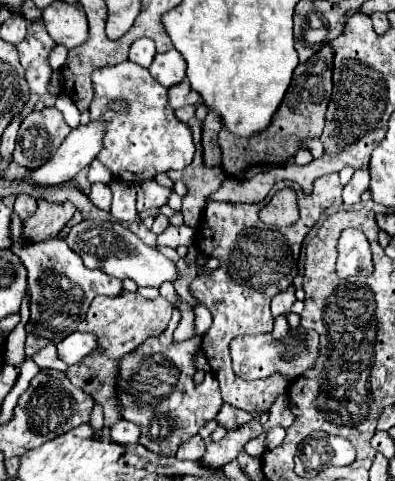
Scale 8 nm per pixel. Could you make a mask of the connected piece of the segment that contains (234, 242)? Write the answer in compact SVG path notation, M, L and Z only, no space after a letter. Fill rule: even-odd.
M326 174L320 176L314 182L314 188L310 194L306 194L300 186L298 186L298 208L300 208L300 218L296 224L288 226L288 228L268 228L262 224L262 220L258 218L258 210L268 202L262 200L258 204L232 204L232 202L208 202L204 208L204 216L196 228L196 240L194 244L198 246L198 252L202 256L208 258L218 258L220 266L216 270L208 270L202 276L196 276L190 284L190 294L204 304L210 312L212 312L212 326L208 328L208 332L204 334L202 340L202 350L208 358L208 364L212 368L212 372L216 374L218 382L220 382L220 390L222 390L222 398L224 402L242 408L246 412L250 412L254 418L260 418L262 414L266 414L270 410L270 406L276 402L278 396L288 392L290 382L282 376L282 374L272 374L264 380L244 380L240 376L234 374L232 370L232 358L230 358L230 342L236 336L244 336L244 334L266 334L272 332L272 324L274 324L274 316L270 314L270 302L276 294L284 292L286 288L292 286L296 274L298 274L298 258L300 258L300 248L304 238L308 236L308 232L312 230L312 226L318 222L318 218L322 216L322 212L328 206L342 206L342 184L338 174Z

